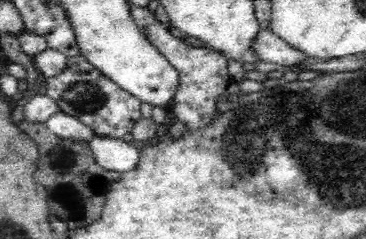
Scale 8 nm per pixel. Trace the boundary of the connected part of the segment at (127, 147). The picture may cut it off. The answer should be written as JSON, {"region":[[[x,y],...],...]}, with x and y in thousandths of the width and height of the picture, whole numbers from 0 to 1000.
{"region":[[[251,565],[246,632],[270,695],[328,728],[377,695],[385,611],[311,569]]]}

